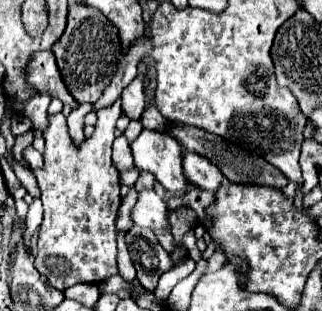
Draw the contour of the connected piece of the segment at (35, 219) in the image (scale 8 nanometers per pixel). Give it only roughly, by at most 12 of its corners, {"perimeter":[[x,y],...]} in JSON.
{"perimeter":[[34,199],[26,217],[24,245],[42,223],[42,203]]}

